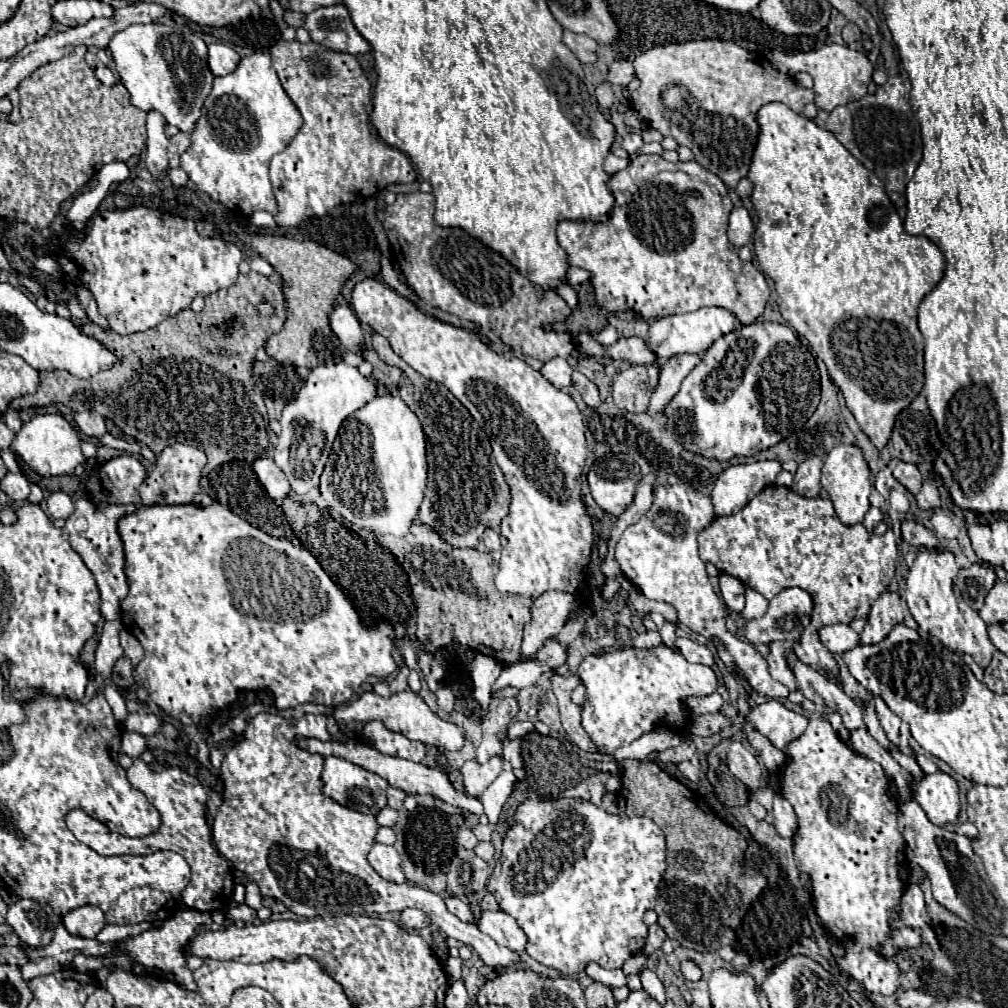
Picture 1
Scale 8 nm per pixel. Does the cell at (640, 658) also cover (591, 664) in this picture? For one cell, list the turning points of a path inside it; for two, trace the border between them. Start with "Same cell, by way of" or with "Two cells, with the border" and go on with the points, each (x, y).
Same cell, by way of (630, 675), (614, 684)

